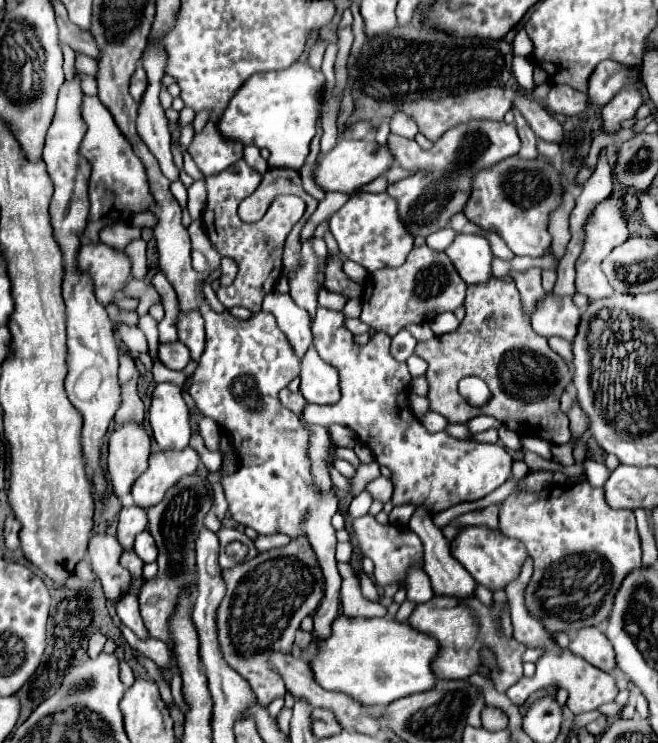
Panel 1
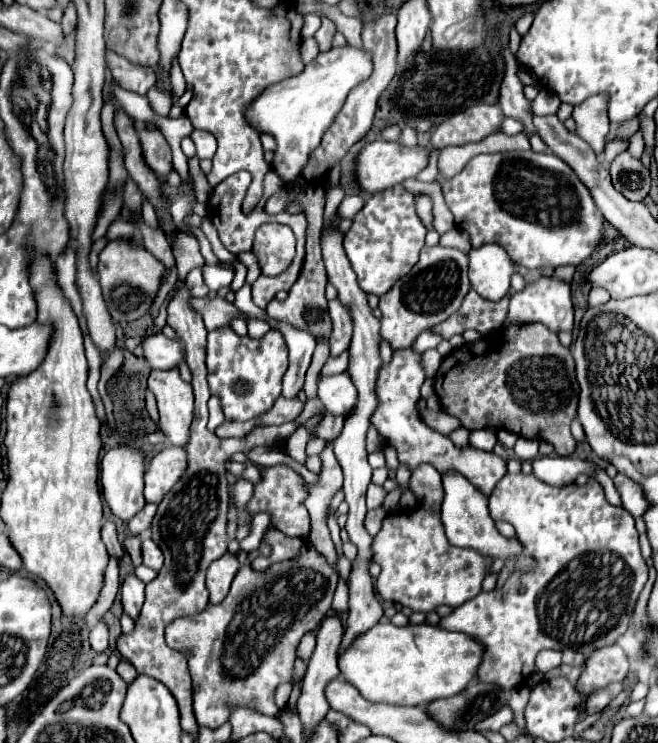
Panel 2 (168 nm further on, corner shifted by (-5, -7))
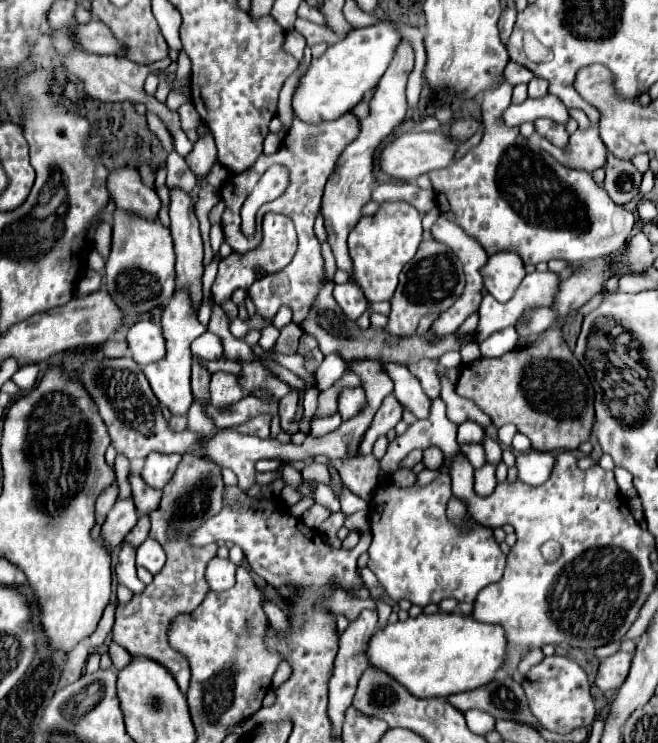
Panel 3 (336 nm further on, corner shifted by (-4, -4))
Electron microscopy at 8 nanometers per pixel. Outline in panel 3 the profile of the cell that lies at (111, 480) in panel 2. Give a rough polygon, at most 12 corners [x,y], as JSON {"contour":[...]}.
{"contour":[[118,500],[100,530],[108,550],[122,546],[138,514],[134,502]]}

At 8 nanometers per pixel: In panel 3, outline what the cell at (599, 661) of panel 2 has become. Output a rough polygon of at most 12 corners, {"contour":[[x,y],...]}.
{"contour":[[622,650],[604,658],[596,686],[620,688],[628,676],[632,654]]}

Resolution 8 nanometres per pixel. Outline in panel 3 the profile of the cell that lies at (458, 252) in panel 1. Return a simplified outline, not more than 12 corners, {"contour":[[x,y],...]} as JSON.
{"contour":[[516,252],[492,254],[484,286],[508,302],[526,270]]}

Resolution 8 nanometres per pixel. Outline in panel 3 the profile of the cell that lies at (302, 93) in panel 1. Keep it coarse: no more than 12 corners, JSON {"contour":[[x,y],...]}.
{"contour":[[356,28],[292,98],[316,124],[350,112],[380,82],[402,36]]}

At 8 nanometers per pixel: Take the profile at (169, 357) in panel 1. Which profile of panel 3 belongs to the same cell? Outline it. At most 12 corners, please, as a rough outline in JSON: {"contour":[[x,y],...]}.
{"contour":[[152,320],[128,330],[128,348],[138,364],[164,356],[164,336]]}

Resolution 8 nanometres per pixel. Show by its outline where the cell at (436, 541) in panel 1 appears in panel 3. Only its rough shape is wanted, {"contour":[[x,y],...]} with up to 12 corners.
{"contour":[[436,446],[424,450],[426,468],[440,468],[444,454]]}

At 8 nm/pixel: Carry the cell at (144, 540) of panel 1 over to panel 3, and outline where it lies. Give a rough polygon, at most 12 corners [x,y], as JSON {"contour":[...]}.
{"contour":[[148,538],[136,550],[136,564],[158,574],[166,562],[164,548]]}

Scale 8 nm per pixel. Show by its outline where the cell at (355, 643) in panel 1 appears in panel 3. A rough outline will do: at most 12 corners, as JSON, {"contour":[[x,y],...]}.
{"contour":[[436,612],[376,630],[366,654],[418,698],[504,666],[502,626]]}

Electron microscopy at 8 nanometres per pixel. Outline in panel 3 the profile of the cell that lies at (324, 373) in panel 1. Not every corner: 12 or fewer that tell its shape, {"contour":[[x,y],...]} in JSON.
{"contour":[[346,388],[338,400],[342,420],[350,420],[366,406],[362,388]]}

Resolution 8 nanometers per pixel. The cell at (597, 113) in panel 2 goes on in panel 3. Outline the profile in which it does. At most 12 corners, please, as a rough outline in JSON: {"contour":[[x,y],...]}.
{"contour":[[598,126],[576,130],[568,146],[540,146],[560,164],[590,174],[606,164]]}

